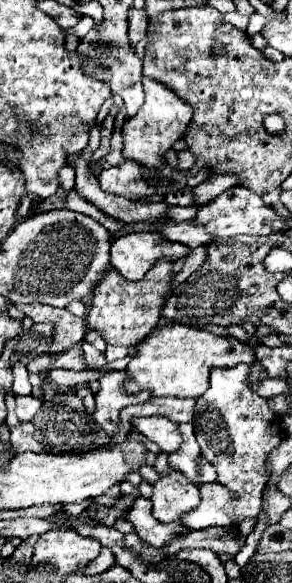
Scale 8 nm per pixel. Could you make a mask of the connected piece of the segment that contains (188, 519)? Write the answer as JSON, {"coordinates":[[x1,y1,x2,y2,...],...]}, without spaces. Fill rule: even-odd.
{"coordinates":[[203,483,199,491,201,491,201,503,193,511,189,511,189,515,181,515,181,523,189,529,231,525,233,519,223,511,225,503,233,499,231,491,219,483]]}

